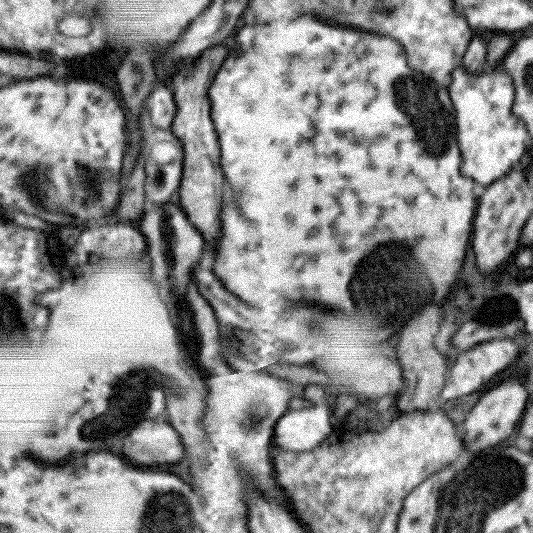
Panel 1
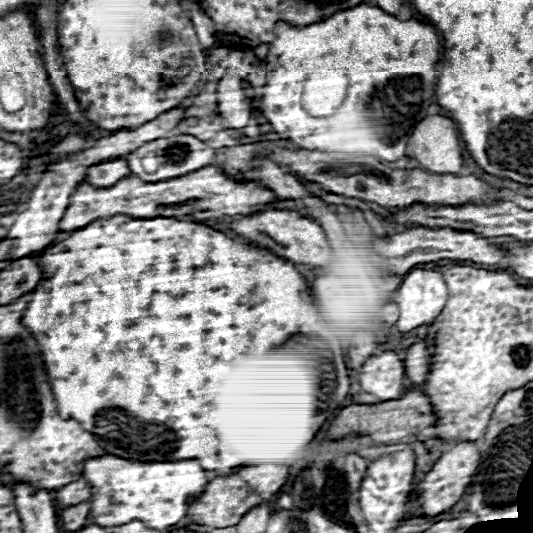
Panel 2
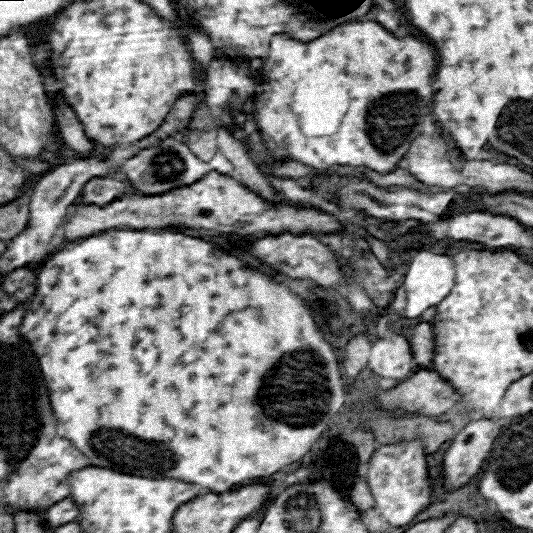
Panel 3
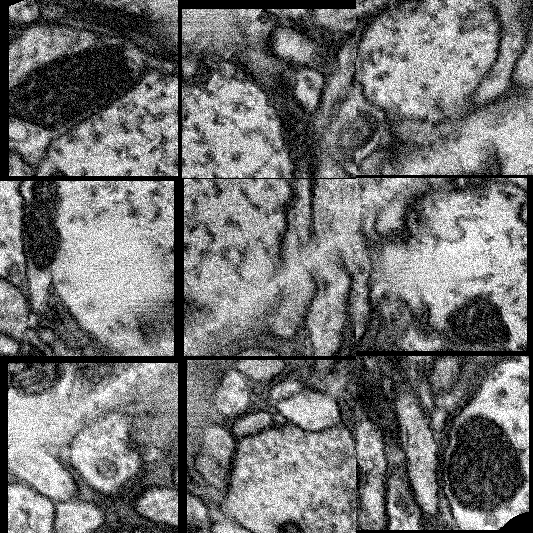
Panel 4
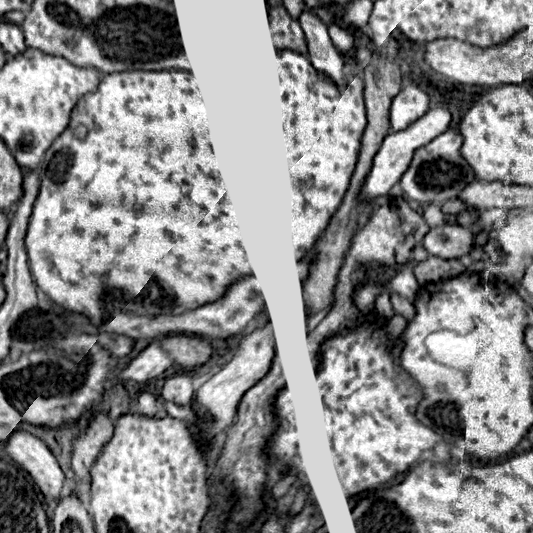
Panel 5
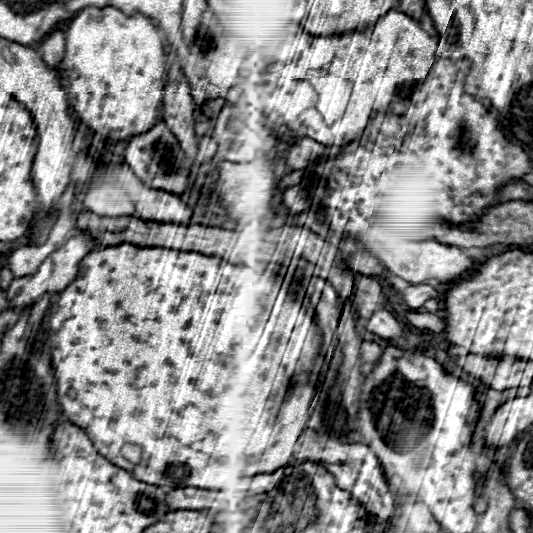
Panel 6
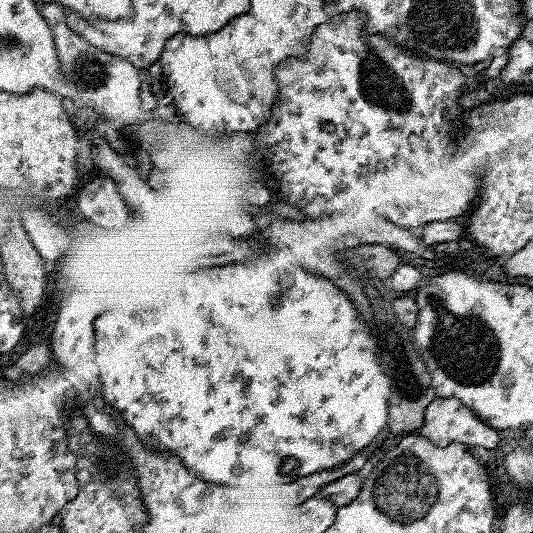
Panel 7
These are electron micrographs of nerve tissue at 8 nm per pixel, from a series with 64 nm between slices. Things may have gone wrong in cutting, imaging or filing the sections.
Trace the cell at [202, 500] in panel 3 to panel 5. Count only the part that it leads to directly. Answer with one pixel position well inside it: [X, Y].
[0, 179]

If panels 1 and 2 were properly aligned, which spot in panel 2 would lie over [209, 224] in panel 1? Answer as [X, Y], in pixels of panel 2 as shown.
[227, 199]

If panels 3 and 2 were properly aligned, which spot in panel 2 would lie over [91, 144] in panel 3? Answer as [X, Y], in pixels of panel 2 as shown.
[98, 129]

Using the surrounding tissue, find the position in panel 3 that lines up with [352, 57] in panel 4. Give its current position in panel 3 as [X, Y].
[85, 141]

